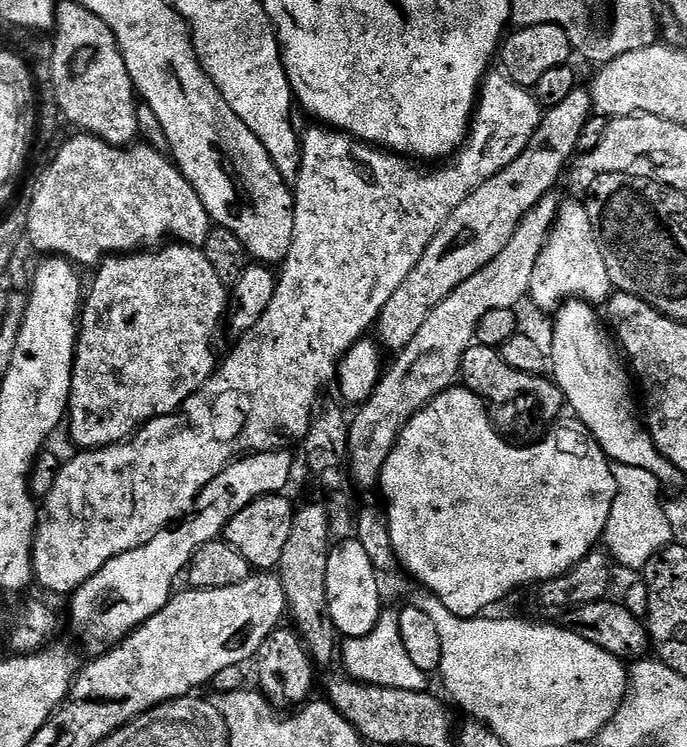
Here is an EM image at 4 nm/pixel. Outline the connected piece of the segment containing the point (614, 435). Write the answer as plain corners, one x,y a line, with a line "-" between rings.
568,300
556,309
553,323
554,344
550,355
551,375
554,377
556,385
562,390
567,407
576,411
575,419
591,432
613,464
638,466
638,470
646,470
650,474
661,477
664,474
663,471
669,469
669,462
660,453
656,443
652,441
652,435
649,434
645,421
641,417
640,420
636,417
636,404
632,401
634,384
630,379
629,369
606,327
601,313
599,316
596,312
599,311
587,300

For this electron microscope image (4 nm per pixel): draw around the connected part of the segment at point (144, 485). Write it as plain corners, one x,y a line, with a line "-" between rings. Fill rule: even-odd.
503,70
489,71
484,78
484,83
480,86
480,94
476,102
476,111
472,114
472,126
468,129
468,138
460,146
459,152
451,157
447,162
439,166
420,166
424,168
415,168
411,159
397,154
391,150
385,150
379,146
364,143
363,140
357,140
355,136
350,136
346,132
338,132
327,126
312,126
308,133
303,133
300,142
300,169
294,181
294,199
292,209
294,210
294,234
290,242
288,257
282,262
282,267
278,272
274,298
270,298
270,306
262,318
258,318
258,326
254,326
250,331
243,333
240,340
232,348
232,353
228,357
219,361
216,372
208,381
180,407
180,411
172,413
171,416
159,416
157,420
151,420
149,424
144,425
139,432
131,438
119,443
111,444
108,448
93,448
91,450
80,450
75,454
73,460
65,459
60,466
60,473
54,482
54,490
50,490
48,496
42,500
42,519
38,524
38,531
32,542
32,575
35,583
41,584
48,592
65,592
71,594
86,583
106,562
113,560
115,556
126,554
130,550
140,548
156,537
156,533
164,531
165,528
175,525
184,519
192,511
192,504
196,501
196,495
202,491
207,484
214,482
218,474
227,464
240,459
245,454
254,452
278,452
281,450
291,449
291,444
299,445
308,439
308,431
312,425
312,418
318,411
318,405
321,403
320,391
328,384
328,379
337,375
340,367
340,359
354,347
359,340
365,339
369,335
370,329
375,325
376,319
380,317
382,306
394,298
394,290
406,282
406,274
418,266
426,246
438,234
442,222
462,206
462,202
471,192
478,190
482,182
490,182
494,174
498,174
514,158
526,150
530,138
540,125
542,109
535,95
529,89
515,84

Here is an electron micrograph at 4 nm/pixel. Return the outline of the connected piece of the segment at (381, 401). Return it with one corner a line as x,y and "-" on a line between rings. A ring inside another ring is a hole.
553,194
542,198
542,202
538,202
538,206
534,206
534,210
530,210
530,214
526,214
526,218
520,223
514,238
510,238
510,243
506,245
506,250
502,250
502,254
498,254
498,258
494,258
494,262
482,266
482,270
478,270
478,274
474,274
474,278
466,278
466,282
462,282
462,286
458,286
458,290
454,290
454,294
450,294
442,303
434,306
434,310
430,310
426,322
422,322
422,327
414,336
413,341
397,353
392,366
389,370
387,367
387,370
381,375
372,395
359,407
357,411
359,413
356,416
353,415
350,422
350,442
348,443
348,468
350,476
352,470
352,476
360,487
375,489
379,485
386,458
391,454
402,428
434,397
440,396
441,393
448,391
457,383
462,358
475,341
478,322
482,317
489,310
516,308
519,300
523,296
525,299
529,295
530,278
534,278
534,262
538,262
538,254
542,254
544,243
551,235
552,227
556,224
556,215
560,212
562,200
558,196

